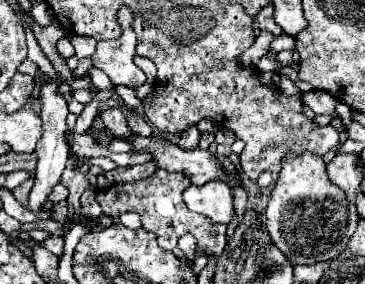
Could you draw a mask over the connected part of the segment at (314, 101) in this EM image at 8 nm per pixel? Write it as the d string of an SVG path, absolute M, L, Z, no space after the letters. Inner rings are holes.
M308 91L302 95L302 103L308 105L316 115L334 115L334 97L330 93Z

